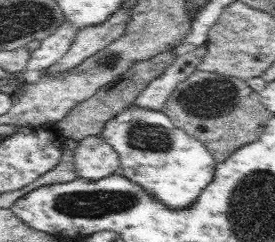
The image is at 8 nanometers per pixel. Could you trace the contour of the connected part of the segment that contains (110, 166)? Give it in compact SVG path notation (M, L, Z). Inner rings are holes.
M87 136L78 142L70 158L77 178L103 179L120 167L116 151L100 136Z

